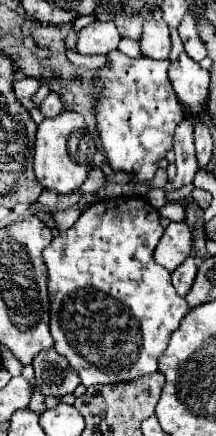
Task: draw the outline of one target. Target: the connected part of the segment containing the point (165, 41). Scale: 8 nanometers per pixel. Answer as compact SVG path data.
M147 20L141 36L141 54L155 60L167 60L169 52L171 52L171 38L165 20Z

